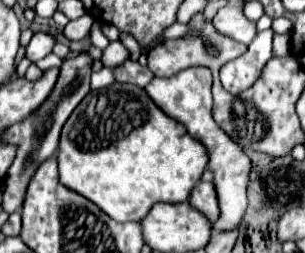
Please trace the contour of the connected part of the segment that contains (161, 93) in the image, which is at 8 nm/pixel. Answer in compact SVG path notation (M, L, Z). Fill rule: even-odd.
M190 67L180 71L174 77L154 77L146 85L146 93L154 99L154 103L172 119L180 121L186 125L188 133L196 137L200 143L206 145L208 149L208 169L214 171L214 185L218 191L218 201L220 201L220 219L214 223L214 229L218 231L228 231L234 229L248 205L246 197L246 187L250 181L250 157L244 153L244 149L238 147L212 119L212 75L208 67Z

